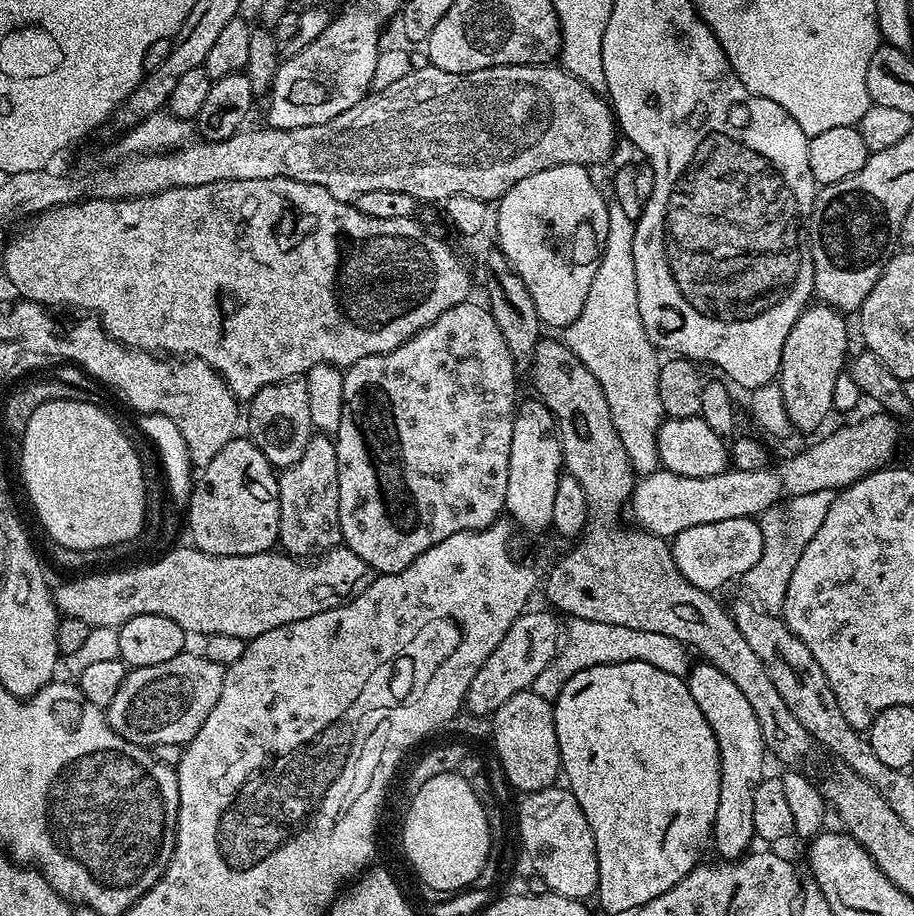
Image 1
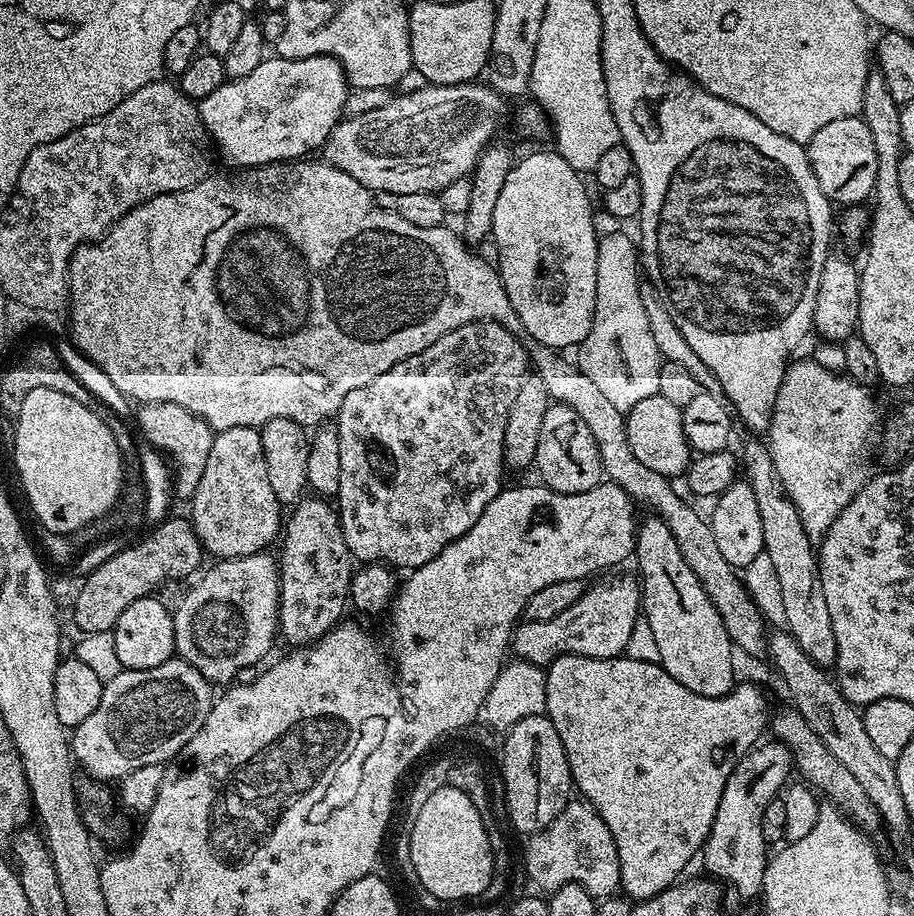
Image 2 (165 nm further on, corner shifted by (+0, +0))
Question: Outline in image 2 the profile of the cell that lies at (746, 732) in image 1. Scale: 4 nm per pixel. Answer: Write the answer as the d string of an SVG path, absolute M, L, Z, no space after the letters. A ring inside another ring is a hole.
M648 514L639 521L636 530L636 550L634 561L640 567L638 579L642 589L642 616L650 626L650 634L654 638L654 646L658 646L660 665L686 690L694 690L694 694L703 696L724 696L732 691L736 672L732 669L732 652L734 645L727 634L726 626L715 609L713 602L707 597L693 570L690 570L682 553L678 550L674 535L669 526L657 514Z

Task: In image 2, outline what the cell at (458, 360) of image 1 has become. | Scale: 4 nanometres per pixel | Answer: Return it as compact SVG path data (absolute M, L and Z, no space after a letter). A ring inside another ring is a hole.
M482 320L478 324L467 324L442 334L438 342L426 346L422 354L414 354L386 370L386 374L378 374L374 382L366 382L366 386L358 386L358 390L350 390L346 394L346 402L342 402L338 413L338 431L340 433L340 449L342 450L342 482L338 497L340 525L346 538L346 546L357 561L368 564L386 564L393 569L411 570L420 568L430 558L434 558L450 542L462 538L478 518L482 518L482 510L494 502L500 493L506 465L504 462L504 435L506 434L506 414L510 414L510 406L518 395L518 386L522 386L525 376L529 375L530 363L526 350L500 324L493 320Z

